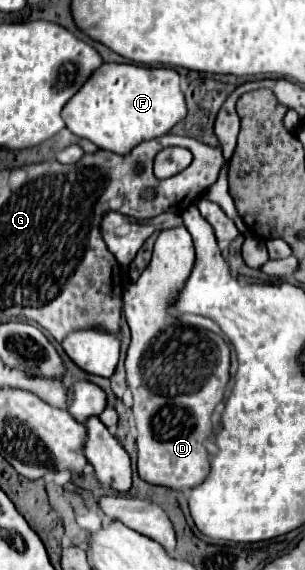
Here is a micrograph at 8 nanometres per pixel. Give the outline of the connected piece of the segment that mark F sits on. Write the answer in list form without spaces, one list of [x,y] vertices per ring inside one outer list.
[[[102,63],[64,105],[62,119],[74,135],[96,143],[100,149],[128,155],[138,143],[168,133],[178,119],[184,119],[184,111],[180,75],[174,69]]]

